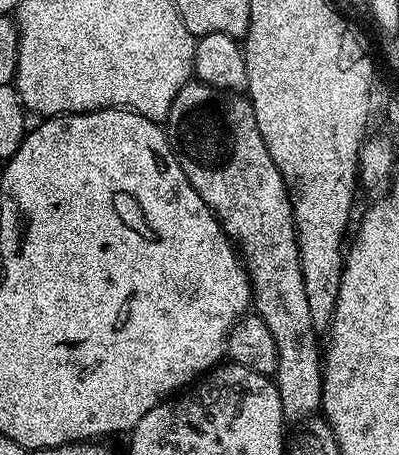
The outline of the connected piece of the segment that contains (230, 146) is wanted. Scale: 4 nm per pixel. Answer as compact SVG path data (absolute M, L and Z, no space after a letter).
M191 79L178 92L176 99L172 99L164 128L170 148L174 150L184 175L188 175L188 183L192 183L192 187L196 187L198 194L208 203L221 223L222 230L236 243L244 258L250 274L253 308L275 339L278 352L276 384L282 400L282 416L305 422L313 418L322 407L324 357L320 345L318 349L319 334L308 311L308 295L304 295L302 265L298 261L298 235L294 228L294 210L290 208L290 194L286 191L286 184L276 163L272 163L272 155L268 155L268 147L264 147L250 98L238 91L218 89L215 85Z

